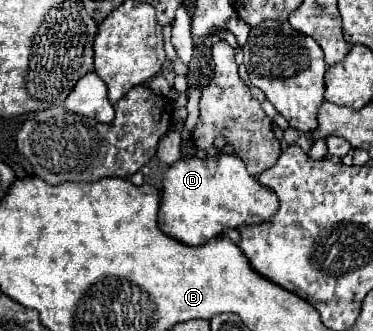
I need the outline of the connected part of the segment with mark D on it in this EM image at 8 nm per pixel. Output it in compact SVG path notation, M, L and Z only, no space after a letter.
M216 154L210 158L186 158L178 160L164 172L158 228L166 236L186 244L198 246L214 236L220 236L228 228L242 224L260 224L278 210L276 194L262 186L254 176L246 172L242 160L234 154Z

